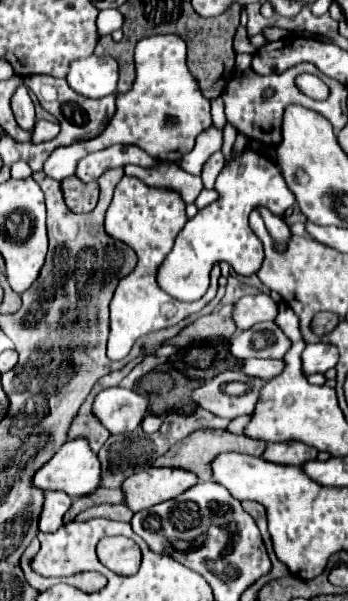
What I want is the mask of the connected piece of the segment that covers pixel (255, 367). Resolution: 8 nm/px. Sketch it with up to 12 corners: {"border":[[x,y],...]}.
{"border":[[242,360],[248,376],[270,380],[284,368],[282,360]]}

